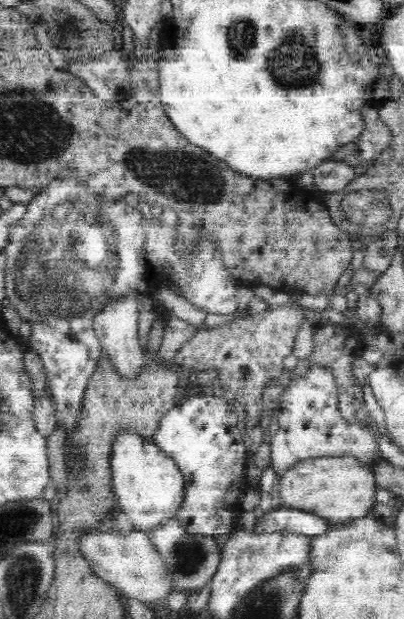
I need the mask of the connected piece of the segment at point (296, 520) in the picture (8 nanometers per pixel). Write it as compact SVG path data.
M281 506L263 516L257 524L258 533L273 531L294 531L308 535L324 535L332 532L338 524L332 524L326 517L317 513Z

